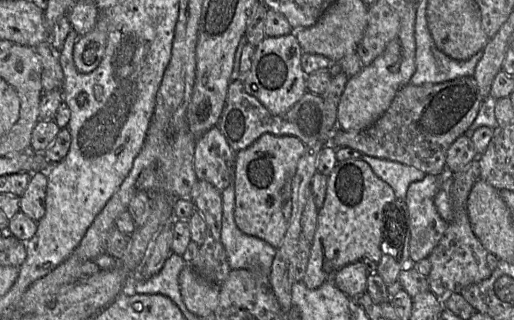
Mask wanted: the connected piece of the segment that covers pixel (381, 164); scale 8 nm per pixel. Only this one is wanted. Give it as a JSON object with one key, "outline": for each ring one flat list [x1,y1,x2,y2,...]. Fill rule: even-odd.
{"outline":[[365,154,359,155,359,159,365,161,375,175,393,189,398,200,405,200,408,186,413,182,421,181,426,175,413,166,387,159,379,159]]}

